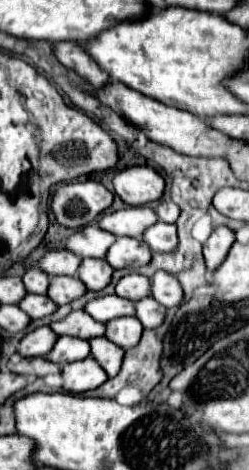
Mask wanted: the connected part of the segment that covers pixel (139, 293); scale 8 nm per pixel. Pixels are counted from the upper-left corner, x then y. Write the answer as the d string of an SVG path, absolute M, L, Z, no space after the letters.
M133 273L133 275L125 275L119 279L117 287L115 287L115 293L119 297L125 297L125 299L143 299L149 295L149 277L143 277L139 273Z

